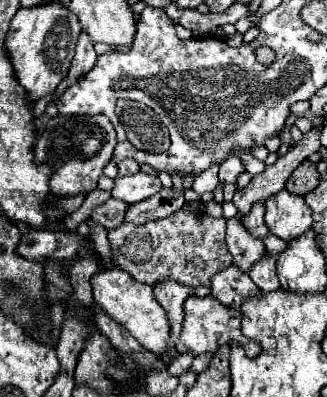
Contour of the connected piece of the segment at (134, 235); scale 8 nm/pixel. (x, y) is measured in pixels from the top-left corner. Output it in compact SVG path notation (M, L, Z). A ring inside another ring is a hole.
M184 212L164 220L152 220L144 226L122 224L108 232L112 262L120 270L130 272L138 282L156 286L162 280L174 280L180 286L198 288L210 286L210 278L232 264L232 254L228 254L226 242L226 218L212 218L204 212Z

